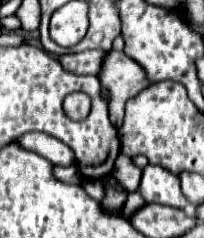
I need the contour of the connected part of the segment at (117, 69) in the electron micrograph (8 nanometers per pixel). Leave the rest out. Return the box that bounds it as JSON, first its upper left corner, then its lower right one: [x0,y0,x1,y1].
[99,50,151,128]

